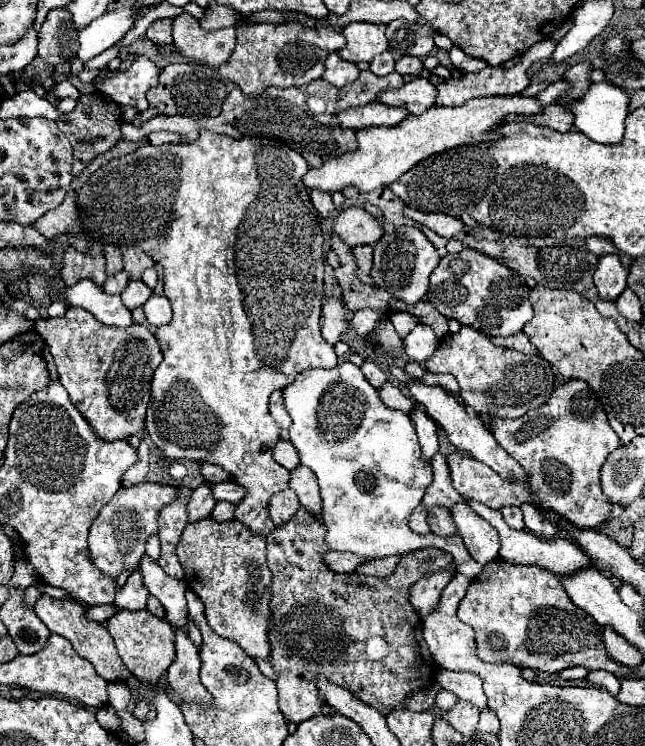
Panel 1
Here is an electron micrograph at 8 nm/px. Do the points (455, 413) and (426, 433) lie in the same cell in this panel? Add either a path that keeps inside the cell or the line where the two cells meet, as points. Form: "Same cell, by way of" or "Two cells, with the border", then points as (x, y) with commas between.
Two cells, with the border (416, 403), (419, 404), (421, 408), (425, 409), (425, 412), (437, 423), (437, 426)

